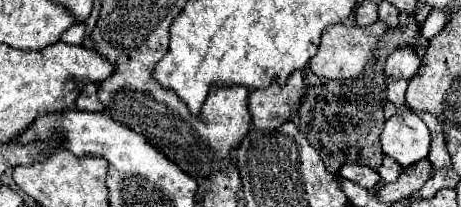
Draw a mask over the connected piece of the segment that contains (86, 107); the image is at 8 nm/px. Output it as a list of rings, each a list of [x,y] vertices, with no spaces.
[[[88,84],[76,99],[76,107],[78,107],[80,111],[104,111],[104,107],[102,107],[102,103],[100,103],[98,96],[94,98],[93,87],[98,90],[98,85]]]

